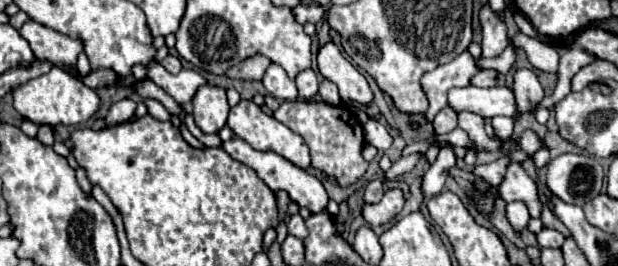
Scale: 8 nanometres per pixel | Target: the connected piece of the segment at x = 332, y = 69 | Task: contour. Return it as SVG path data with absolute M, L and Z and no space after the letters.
M327 42L319 50L317 62L319 62L319 72L327 80L331 80L339 86L339 96L343 100L349 100L349 102L361 104L361 106L369 106L373 102L373 92L371 92L365 76L349 60L343 58L343 54L339 52L339 48L333 42Z

